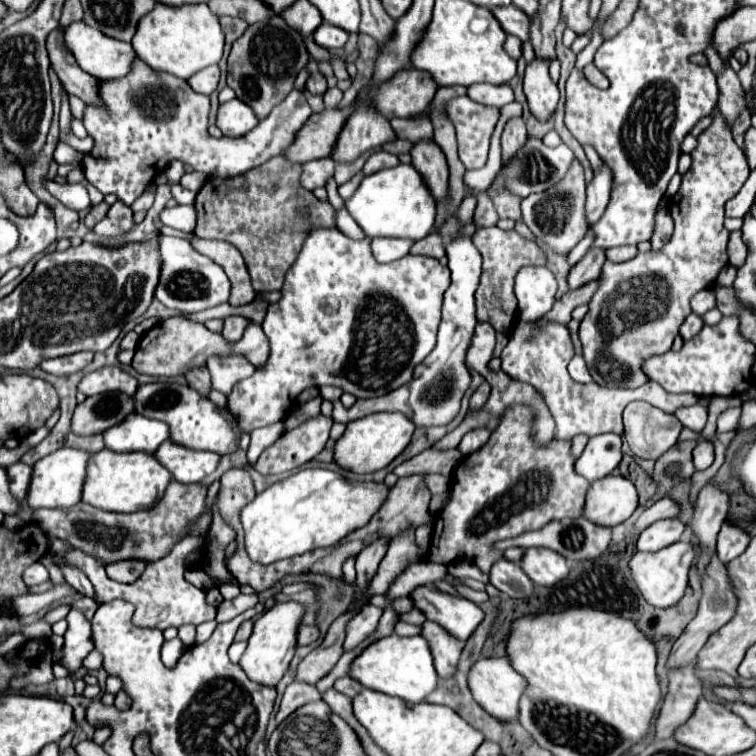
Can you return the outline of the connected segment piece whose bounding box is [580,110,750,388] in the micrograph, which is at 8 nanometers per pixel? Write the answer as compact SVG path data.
M718 110L714 112L712 126L698 136L692 160L692 168L682 176L680 190L668 200L674 220L672 240L660 250L638 252L632 260L620 264L606 260L602 266L600 286L588 304L588 314L580 322L584 360L594 382L600 386L642 386L648 380L642 372L642 362L672 348L680 324L692 312L690 298L710 288L720 270L728 266L726 244L730 232L724 228L724 204L740 192L750 168Z

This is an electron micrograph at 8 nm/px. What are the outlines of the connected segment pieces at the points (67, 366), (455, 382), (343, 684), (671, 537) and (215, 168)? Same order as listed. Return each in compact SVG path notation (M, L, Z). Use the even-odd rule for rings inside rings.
M76 352L64 358L46 358L44 362L40 362L40 368L54 376L68 376L72 372L82 370L88 362L92 362L92 356L92 352Z
M456 238L446 244L448 268L452 272L452 284L444 292L442 304L442 322L438 328L438 344L428 354L428 358L416 366L414 378L410 384L400 386L380 398L372 400L356 400L356 404L346 410L342 402L334 402L334 422L348 424L352 420L364 418L374 412L402 412L406 414L416 426L440 426L448 424L460 410L460 400L470 386L470 372L464 364L466 350L470 346L470 338L476 326L476 306L474 306L474 292L478 288L480 278L480 264L482 256L472 244L470 238Z
M346 675L335 682L334 688L348 697L354 698L354 696L362 690L362 684L356 682L356 680L349 675Z
M678 518L660 520L660 522L654 522L652 526L648 526L640 534L636 546L638 546L640 552L658 552L664 546L670 546L670 544L678 542L682 532L684 532L684 524Z
M140 58L134 60L132 72L126 78L100 82L100 96L106 108L86 106L86 112L84 112L84 126L88 134L94 138L96 146L90 152L92 162L82 162L82 168L84 168L84 176L90 180L92 186L96 186L102 194L114 194L126 206L132 206L132 202L144 192L148 174L152 178L158 176L160 172L164 172L164 168L172 160L182 160L186 166L206 174L208 178L212 176L234 178L252 168L258 168L270 158L278 156L284 150L284 146L288 146L294 140L294 134L310 116L310 106L304 94L298 90L292 90L284 102L280 102L264 120L260 120L260 124L254 130L248 132L246 138L212 138L208 134L208 118L206 122L202 122L204 126L200 124L200 116L208 116L206 108L210 108L210 98L194 92L186 80L148 68Z

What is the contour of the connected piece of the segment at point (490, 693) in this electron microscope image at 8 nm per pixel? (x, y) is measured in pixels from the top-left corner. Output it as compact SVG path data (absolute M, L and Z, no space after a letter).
M482 658L478 660L472 670L470 670L470 678L468 678L468 684L470 684L470 690L472 690L472 696L474 700L484 708L488 710L488 714L492 714L494 718L500 718L502 722L508 722L508 720L516 720L518 718L518 704L520 704L520 696L524 694L528 682L524 676L520 676L512 664L506 660L506 658Z

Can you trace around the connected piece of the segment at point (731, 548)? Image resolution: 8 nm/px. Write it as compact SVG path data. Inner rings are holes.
M724 522L722 530L718 534L718 558L720 558L720 562L728 564L736 556L740 556L746 550L748 542L750 542L750 536L744 530Z

